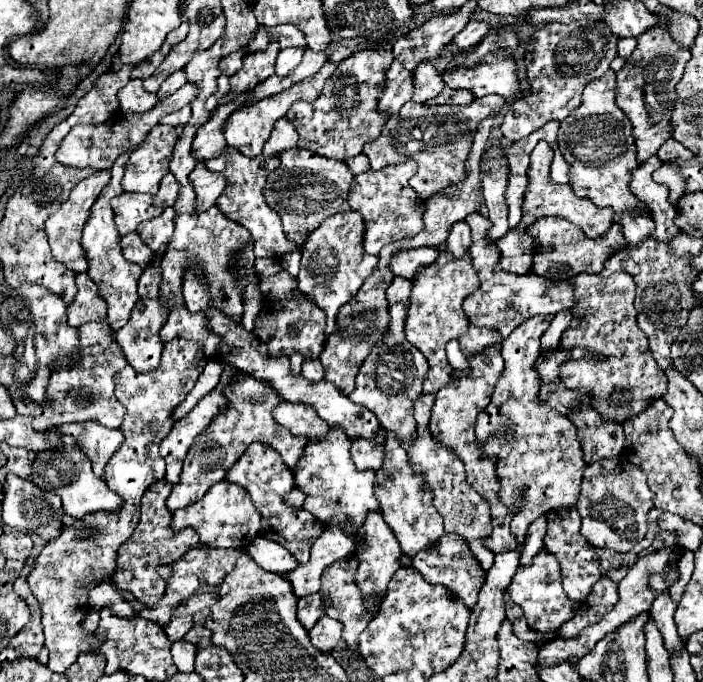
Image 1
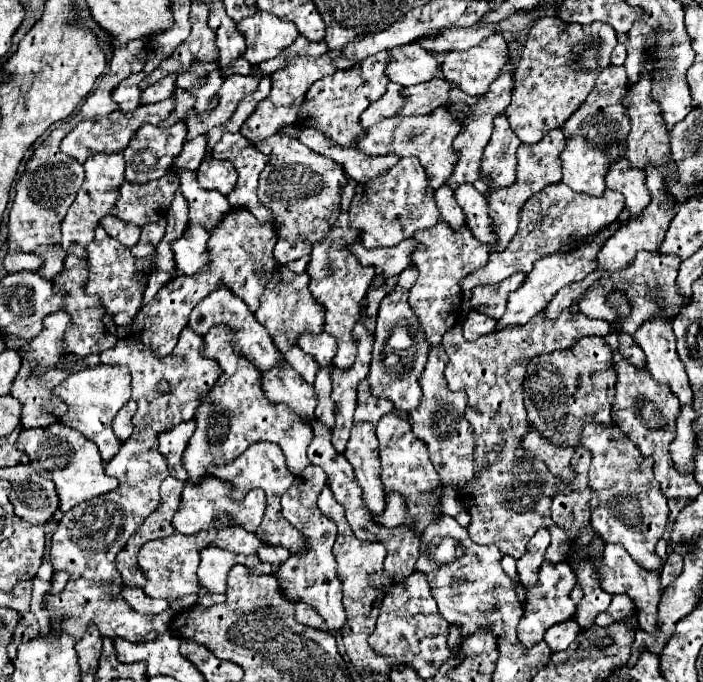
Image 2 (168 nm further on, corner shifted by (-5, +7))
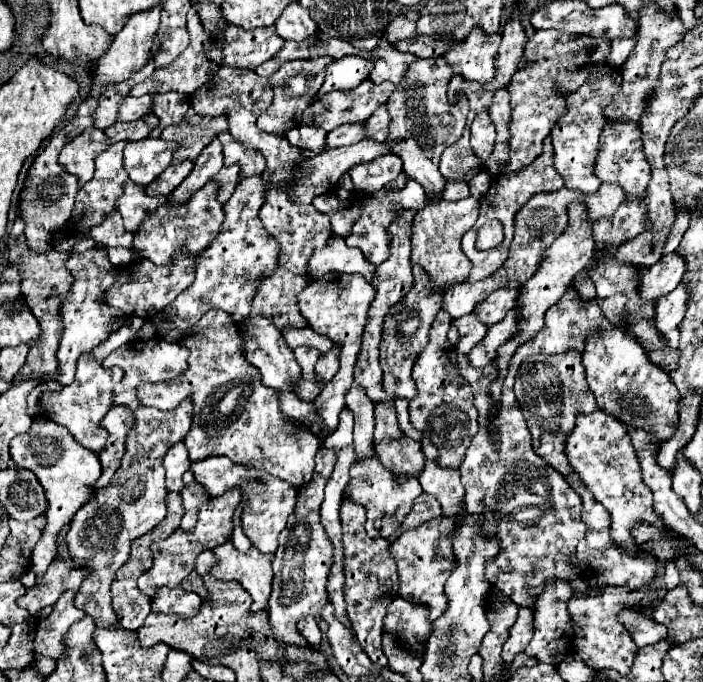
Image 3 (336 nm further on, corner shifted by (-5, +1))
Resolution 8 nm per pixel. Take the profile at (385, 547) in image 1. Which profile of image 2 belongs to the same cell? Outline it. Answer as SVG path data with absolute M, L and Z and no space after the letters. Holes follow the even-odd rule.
M358 421L352 427L344 457L356 471L358 485L364 489L364 501L372 515L384 511L384 487L380 481L380 457L374 425Z

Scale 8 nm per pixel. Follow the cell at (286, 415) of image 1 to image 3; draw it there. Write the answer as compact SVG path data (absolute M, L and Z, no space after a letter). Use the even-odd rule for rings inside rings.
M248 317L244 319L246 329L240 329L242 339L246 339L246 359L260 369L262 373L262 383L272 389L274 393L284 393L284 391L296 391L296 383L300 375L298 363L294 361L294 353L290 349L286 349L286 341L282 341L282 333L278 329L274 329L274 325L270 325L270 321L266 321L266 317L256 317L254 321L250 321Z

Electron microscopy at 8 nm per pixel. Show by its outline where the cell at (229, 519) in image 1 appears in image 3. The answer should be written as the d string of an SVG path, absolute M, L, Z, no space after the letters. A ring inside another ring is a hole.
M186 471L184 473L184 489L180 491L182 499L184 499L184 517L182 517L182 523L180 527L190 533L190 529L194 529L196 521L198 521L198 511L200 507L210 501L210 495L206 493L206 489L194 479L192 471Z

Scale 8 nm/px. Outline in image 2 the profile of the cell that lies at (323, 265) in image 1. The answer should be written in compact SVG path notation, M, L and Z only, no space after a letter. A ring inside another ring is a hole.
M342 211L336 225L330 229L330 233L314 243L312 247L312 259L308 265L308 275L310 275L310 291L312 297L318 301L318 305L324 307L324 331L336 337L338 341L338 353L334 357L334 367L346 369L350 363L356 359L356 343L352 337L352 329L356 321L360 319L360 307L362 299L366 297L368 287L372 285L374 279L374 267L362 267L358 259L348 251L348 245L358 241L358 231L354 231L348 223L348 213Z

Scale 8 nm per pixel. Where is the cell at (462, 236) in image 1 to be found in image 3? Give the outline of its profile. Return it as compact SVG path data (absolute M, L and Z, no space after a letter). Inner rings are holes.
M444 57L436 59L416 59L414 65L410 65L406 77L402 79L402 85L394 89L390 95L390 137L388 139L404 139L402 143L394 145L392 153L398 155L404 161L404 173L408 177L414 177L426 191L428 199L440 199L446 179L442 177L438 169L438 161L446 145L452 145L460 139L464 125L466 125L466 97L458 99L458 105L450 105L446 97L446 87L450 81L450 65Z

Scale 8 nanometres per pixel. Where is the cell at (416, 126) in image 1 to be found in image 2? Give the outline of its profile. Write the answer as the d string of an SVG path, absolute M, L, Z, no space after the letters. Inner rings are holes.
M438 107L428 115L420 115L420 117L390 117L384 119L382 123L376 123L374 127L366 129L366 135L362 135L362 139L358 139L358 147L362 153L366 155L416 155L422 161L422 167L428 173L430 179L430 187L436 189L438 185L446 183L446 179L450 177L452 169L454 169L454 149L452 149L452 141L454 137L462 131L462 123L458 119L454 119L454 115L450 115L450 111L446 107Z

